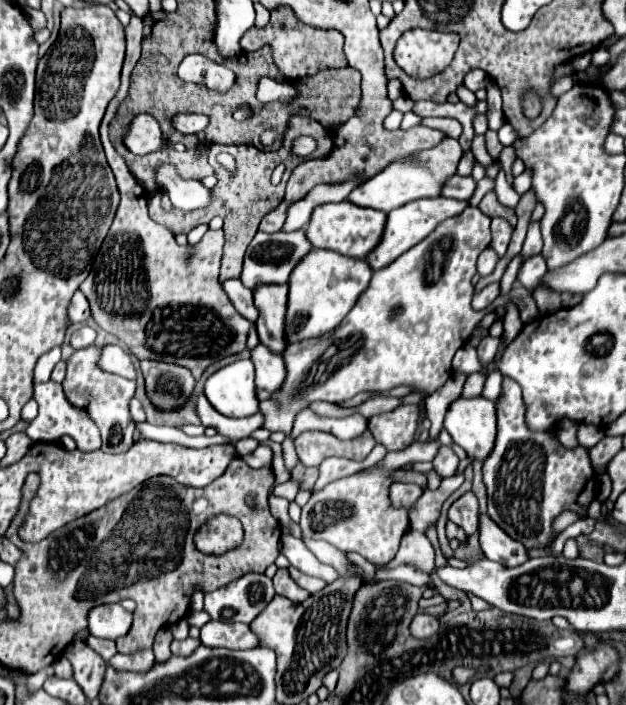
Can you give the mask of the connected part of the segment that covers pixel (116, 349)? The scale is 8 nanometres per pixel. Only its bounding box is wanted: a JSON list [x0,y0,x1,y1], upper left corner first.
[99,346,137,380]

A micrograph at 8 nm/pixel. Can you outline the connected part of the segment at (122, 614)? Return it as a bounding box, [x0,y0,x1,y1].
[89,604,133,640]

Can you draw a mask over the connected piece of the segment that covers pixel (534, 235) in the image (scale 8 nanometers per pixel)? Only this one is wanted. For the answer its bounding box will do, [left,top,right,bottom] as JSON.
[520,221,543,264]

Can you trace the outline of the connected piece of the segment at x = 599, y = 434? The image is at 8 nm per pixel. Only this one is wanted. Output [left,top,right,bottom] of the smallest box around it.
[577,424,605,448]

